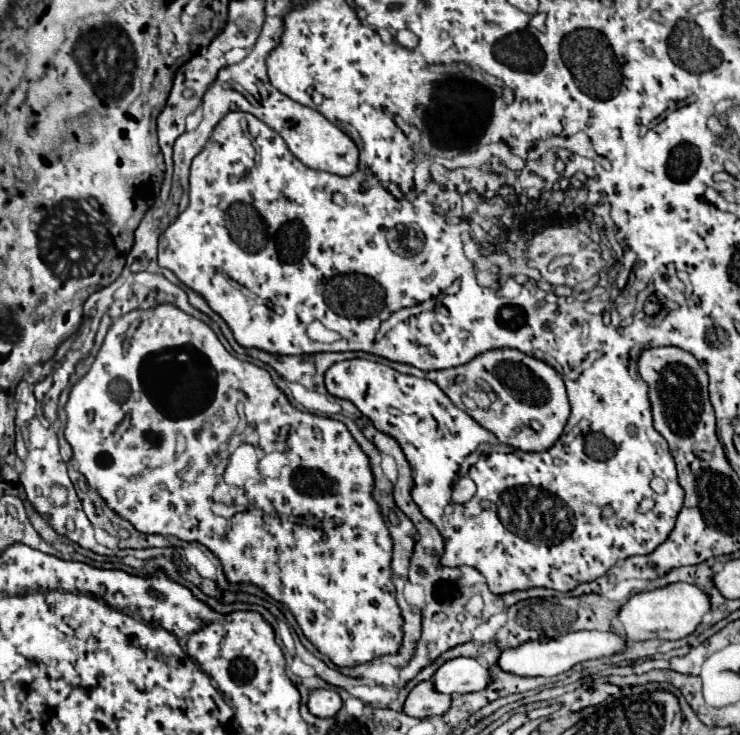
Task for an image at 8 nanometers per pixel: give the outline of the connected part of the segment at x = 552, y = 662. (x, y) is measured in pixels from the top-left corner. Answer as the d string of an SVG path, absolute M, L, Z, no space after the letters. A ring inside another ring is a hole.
M597 630L569 632L559 638L543 638L543 640L527 642L517 648L505 650L505 652L501 652L499 666L505 672L513 672L519 676L557 676L561 672L567 672L569 668L573 668L579 662L621 654L625 650L625 646L627 646L627 640L621 638L619 634L613 634L613 632L597 632Z

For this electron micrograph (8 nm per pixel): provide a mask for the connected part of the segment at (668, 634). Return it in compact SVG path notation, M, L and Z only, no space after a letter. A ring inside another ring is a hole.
M679 582L669 584L665 588L641 592L633 596L619 612L619 620L627 632L627 640L647 640L647 638L663 638L663 640L679 640L695 632L695 628L701 624L701 618L711 610L709 594L701 588Z

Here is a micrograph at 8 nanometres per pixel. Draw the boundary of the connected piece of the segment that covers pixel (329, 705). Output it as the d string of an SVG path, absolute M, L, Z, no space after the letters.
M313 690L309 698L309 710L317 718L333 718L343 706L343 700L333 690Z

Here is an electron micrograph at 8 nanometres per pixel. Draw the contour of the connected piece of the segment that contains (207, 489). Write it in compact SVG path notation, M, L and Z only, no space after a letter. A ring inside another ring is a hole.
M159 304L159 306L155 306L155 308L149 308L149 310L133 310L133 312L129 312L129 314L125 314L125 316L121 316L121 318L119 318L119 320L115 320L115 322L113 322L113 326L111 326L111 328L109 328L109 332L107 332L107 336L105 336L105 340L103 340L103 346L101 346L101 350L99 350L99 354L97 354L97 356L95 356L95 362L93 362L93 364L91 364L91 368L89 368L89 372L87 372L87 374L85 374L85 376L83 376L83 378L79 378L79 382L77 382L77 384L75 384L75 386L73 386L73 388L71 388L71 396L69 396L69 402L67 402L67 406L65 406L65 412L67 412L67 426L65 426L65 438L67 438L67 442L69 442L69 444L71 444L71 448L72 448L72 451L73 451L73 460L74 460L74 463L75 463L75 464L77 464L77 470L79 470L79 472L81 472L81 474L83 474L83 476L85 476L85 480L87 480L87 484L89 484L89 486L91 486L91 488L95 488L95 490L97 490L97 492L99 492L99 496L101 496L101 498L103 498L103 500L105 500L105 502L107 502L107 506L109 506L109 508L111 508L111 510L113 510L113 512L117 512L117 514L119 514L119 516L121 516L121 518L125 518L125 520L129 520L129 522L131 522L131 524L133 524L133 526L135 526L135 528L137 528L137 530L139 530L139 532L143 532L143 534L161 534L161 536L177 536L177 538L179 538L179 540L185 540L185 542L199 542L199 544L203 544L203 546L207 546L207 548L209 548L209 550L211 550L211 552L213 552L213 554L215 554L215 556L217 556L217 558L219 558L219 562L221 562L221 566L223 566L223 572L225 572L225 578L227 578L227 580L229 580L229 582L231 582L231 584L253 584L253 586L257 586L257 588L261 588L261 590L263 590L263 592L265 592L265 594L267 594L267 596L271 596L271 598L273 598L273 600L277 600L277 602L281 602L281 604L283 604L283 606L287 606L287 608L289 608L289 610L291 610L291 614L293 614L293 616L295 616L295 620L297 620L297 624L299 624L299 628L301 628L301 632L303 632L303 634L305 634L305 638L307 638L307 640L309 640L309 642L311 642L311 644L313 644L313 646L315 646L315 648L317 648L317 650L319 650L319 652L321 652L321 654L325 654L325 656L329 656L329 658L331 658L331 662L333 662L333 664L335 664L335 666L339 666L339 668L345 668L345 666L355 666L355 664L365 664L365 662L371 662L371 660L375 660L375 658L379 658L379 656L385 656L385 654L397 654L397 652L399 652L399 646L401 646L401 640L403 640L403 630L401 630L401 626L403 626L403 616L401 616L401 608L399 608L399 604L397 604L397 598L395 598L395 586L393 586L393 582L391 582L391 552L393 552L393 540L391 540L391 536L389 536L389 530L387 530L387 524L385 524L385 518L383 518L383 514L381 514L381 508L379 508L379 504L377 504L377 502L375 502L375 498L373 498L373 494L371 494L371 492L373 492L373 482L375 482L375 480L373 480L373 472L371 472L371 466L369 466L369 458L367 458L367 454L365 454L365 452L363 452L363 450L361 450L361 448L359 448L359 444L357 444L357 442L355 442L355 440L353 440L353 436L351 436L351 434L349 434L349 430L347 430L347 426L345 426L345 424L343 424L343 422L339 422L339 420L333 420L333 418L327 418L327 416L317 416L317 414L307 414L307 412L301 412L301 410L297 410L297 408L295 408L295 406L293 406L293 404L291 404L291 402L289 402L289 400L287 400L287 396L285 396L285 394L283 394L283 392L281 392L281 390L279 390L279 388L277 388L277 386L275 386L275 382L273 382L273 380L271 380L271 376L269 376L269 372L267 372L267 370L265 370L265 368L259 368L259 366L255 366L255 364L251 364L251 362L245 362L245 360L239 360L239 358L235 358L235 356L231 356L231 354L229 354L229 352L227 352L227 350L225 350L225 346L223 346L223 344L221 344L221 342L219 342L219 338L217 338L217 336L215 336L215 332L213 332L213 330L211 330L211 328L209 328L209 326L207 326L207 324L205 324L205 322L201 322L201 320L197 320L197 318L193 318L193 316L189 316L189 314L185 314L185 312L183 312L183 310L179 310L179 308L177 308L177 306L173 306L173 304ZM131 322L139 322L139 326L137 326L137 328L135 328L135 332L133 332L133 336L131 336L131 340L129 340L129 324L131 324ZM237 404L241 404L241 406L243 406L243 412L245 412L245 420L247 420L247 424L249 424L249 426L253 426L253 430L255 430L255 432L257 432L257 434L259 434L259 444L257 444L257 454L269 454L269 452L275 452L275 450L277 450L277 452L283 452L283 454L285 454L285 456L287 456L287 458L289 458L289 466L287 466L287 468L283 468L283 470L281 470L281 474L279 474L279 478L265 478L265 480L263 480L263 484L255 484L255 482L249 482L249 484L247 484L247 486L245 486L245 488L243 488L243 490L237 490L237 488L235 488L235 486L229 486L229 490L227 490L227 484L225 484L225 482L223 482L223 478L221 478L221 476L215 476L215 472L213 472L213 470L215 470L215 464L218 464L218 460L219 460L219 458L218 458L218 457L216 457L216 456L221 456L221 457L222 457L222 456L225 456L225 457L226 457L226 456L229 456L229 455L231 455L231 454L230 454L230 453L227 453L227 454L224 454L224 453L226 453L226 452L225 452L225 447L226 447L226 445L227 445L227 441L228 441L228 439L229 439L229 434L231 434L231 432L233 432L233 430L235 430L235 426L237 426L237 424L235 424L235 420L217 420L217 419L218 419L218 416L221 416L221 418L239 418L239 416L237 416ZM221 502L231 502L231 504L233 504L233 506L245 506L245 508L241 508L241 510L239 510L239 512L235 512L235 511L234 511L234 509L232 509L232 508L231 508L231 506L227 506L227 505L226 505L226 504L224 504L224 503L221 503Z

